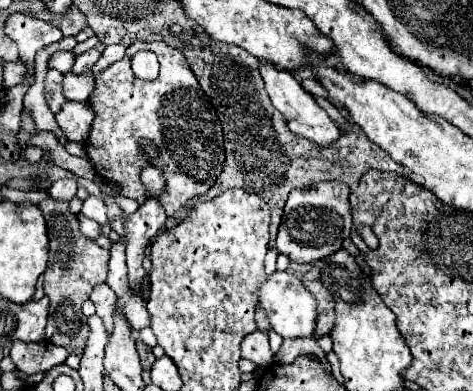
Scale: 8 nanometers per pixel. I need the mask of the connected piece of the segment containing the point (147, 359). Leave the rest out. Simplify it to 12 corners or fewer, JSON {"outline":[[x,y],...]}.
{"outline":[[141,339],[137,341],[137,353],[141,367],[149,371],[155,355]]}

